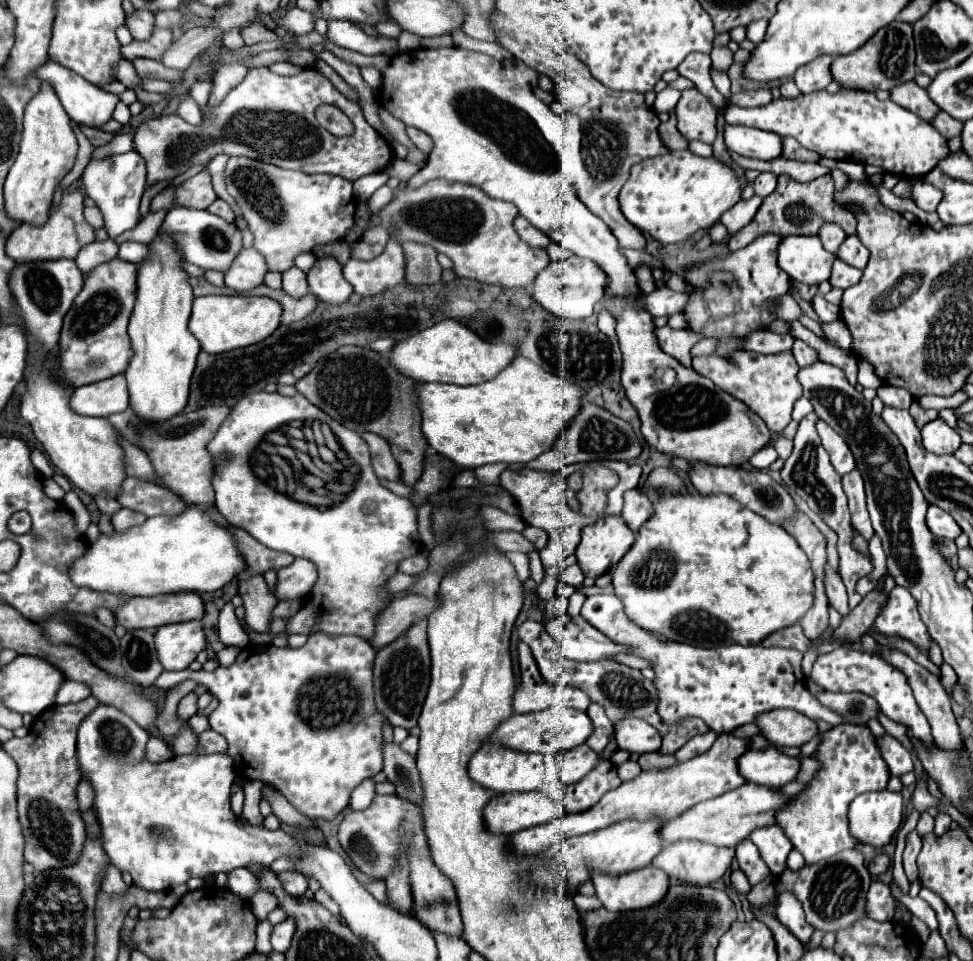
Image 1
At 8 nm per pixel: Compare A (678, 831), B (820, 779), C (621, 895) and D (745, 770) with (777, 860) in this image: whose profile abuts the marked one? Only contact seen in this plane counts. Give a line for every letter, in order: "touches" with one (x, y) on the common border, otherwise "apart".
A: touches (760, 827)
B: touches (785, 834)
C: apart
D: apart

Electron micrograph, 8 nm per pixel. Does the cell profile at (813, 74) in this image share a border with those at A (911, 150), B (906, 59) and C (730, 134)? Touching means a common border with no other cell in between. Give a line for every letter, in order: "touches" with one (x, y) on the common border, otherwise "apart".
A: touches (813, 91)
B: touches (829, 69)
C: apart

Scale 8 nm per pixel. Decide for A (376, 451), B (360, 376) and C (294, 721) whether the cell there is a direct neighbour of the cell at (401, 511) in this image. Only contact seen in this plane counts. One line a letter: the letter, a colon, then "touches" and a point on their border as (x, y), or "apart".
A: touches (366, 443)
B: touches (328, 414)
C: touches (340, 634)

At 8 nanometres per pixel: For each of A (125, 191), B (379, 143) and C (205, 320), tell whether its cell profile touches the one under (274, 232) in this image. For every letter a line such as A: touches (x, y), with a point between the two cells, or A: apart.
A: apart
B: touches (291, 169)
C: apart

